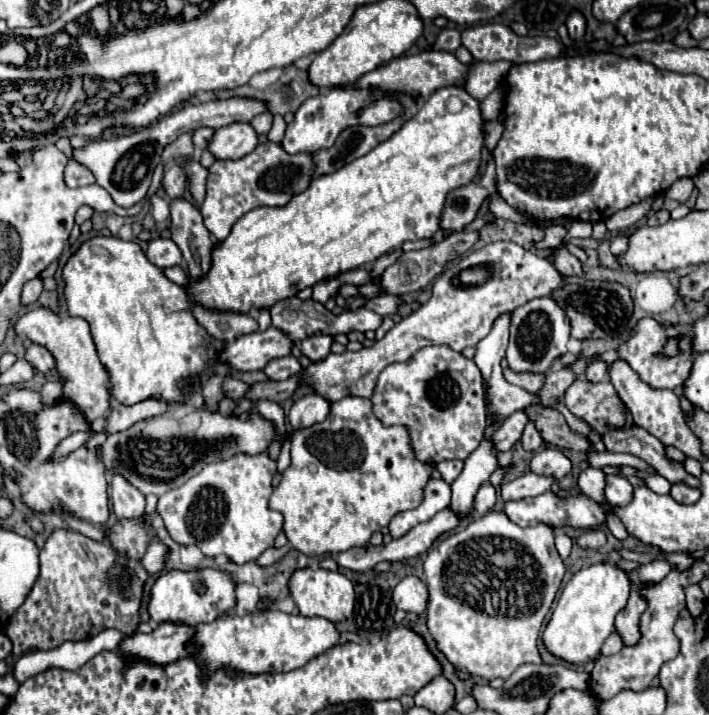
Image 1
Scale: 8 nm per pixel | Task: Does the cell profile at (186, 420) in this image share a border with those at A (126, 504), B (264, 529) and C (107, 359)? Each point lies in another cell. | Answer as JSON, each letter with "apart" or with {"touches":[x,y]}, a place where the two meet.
{"A":{"touches":[128,482]},"B":{"touches":[210,463]},"C":{"touches":[179,404]}}

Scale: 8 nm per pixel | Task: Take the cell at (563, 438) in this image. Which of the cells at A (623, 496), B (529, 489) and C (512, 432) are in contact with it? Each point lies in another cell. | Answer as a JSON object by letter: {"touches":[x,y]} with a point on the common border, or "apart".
{"A":"apart","B":"apart","C":{"touches":[526,414]}}

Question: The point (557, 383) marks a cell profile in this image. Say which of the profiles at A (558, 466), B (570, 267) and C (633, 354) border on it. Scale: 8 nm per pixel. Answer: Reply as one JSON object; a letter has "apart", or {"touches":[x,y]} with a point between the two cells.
{"A":"apart","B":"apart","C":"apart"}

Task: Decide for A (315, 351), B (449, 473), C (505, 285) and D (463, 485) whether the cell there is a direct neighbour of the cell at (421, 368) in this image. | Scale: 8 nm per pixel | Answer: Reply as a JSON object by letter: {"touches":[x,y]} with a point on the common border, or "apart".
{"A":"apart","B":{"touches":[448,459]},"C":{"touches":[409,359]},"D":{"touches":[474,449]}}

